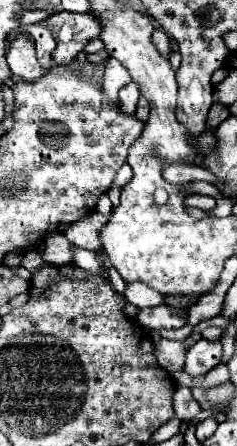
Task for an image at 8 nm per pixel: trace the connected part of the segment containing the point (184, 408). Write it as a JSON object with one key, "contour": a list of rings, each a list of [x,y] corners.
{"contour":[[[177,388],[177,392],[173,394],[173,398],[175,398],[175,402],[177,402],[177,404],[173,404],[177,418],[181,418],[181,420],[185,420],[185,422],[193,422],[195,416],[201,412],[201,408],[199,408],[199,404],[193,400],[189,388]]]}

